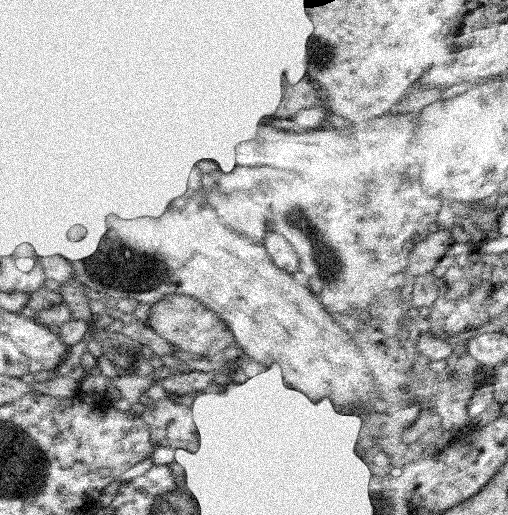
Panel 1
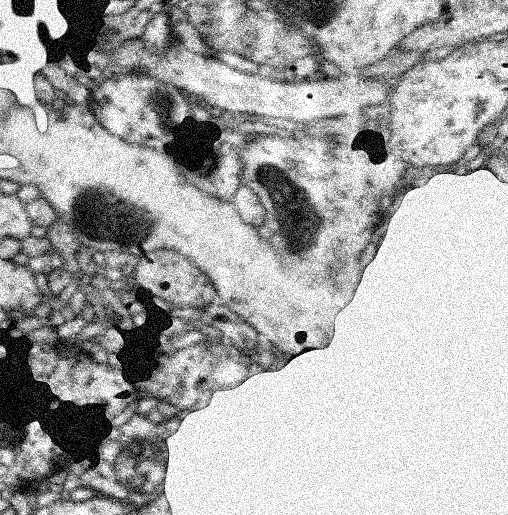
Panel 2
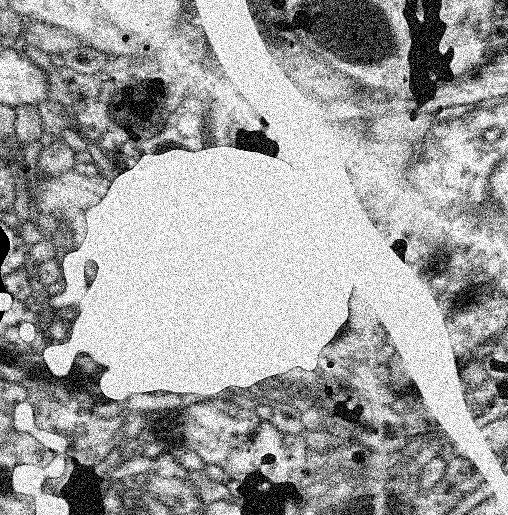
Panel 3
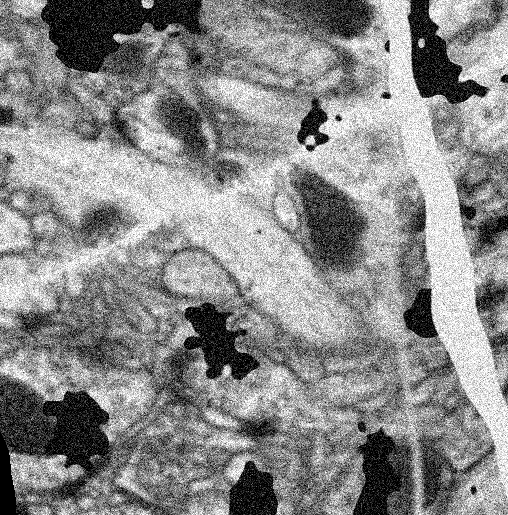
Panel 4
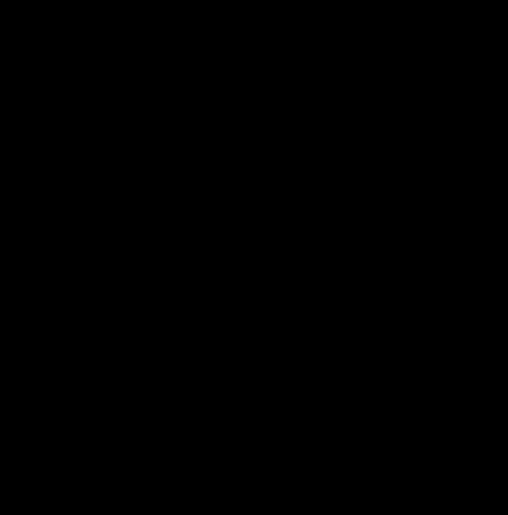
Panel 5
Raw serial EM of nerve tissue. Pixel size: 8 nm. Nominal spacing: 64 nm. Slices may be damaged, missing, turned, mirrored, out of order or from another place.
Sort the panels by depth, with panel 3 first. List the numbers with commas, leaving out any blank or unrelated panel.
3, 4, 2, 1

